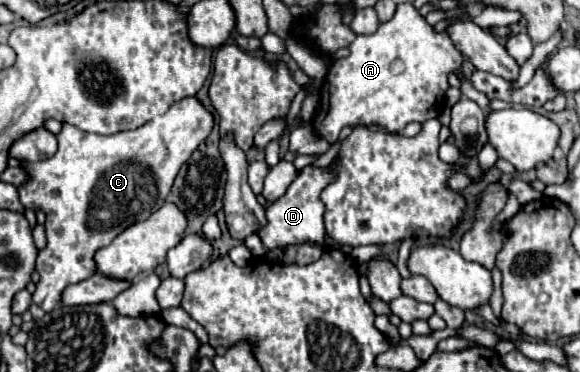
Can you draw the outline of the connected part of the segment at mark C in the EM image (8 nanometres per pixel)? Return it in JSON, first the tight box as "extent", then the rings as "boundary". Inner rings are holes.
{"extent":[18,96,212,312],"boundary":[[[190,96],[186,100],[180,100],[178,104],[172,104],[166,114],[152,118],[140,128],[116,132],[110,136],[90,134],[64,124],[58,134],[58,152],[50,160],[34,164],[22,162],[22,166],[30,174],[30,180],[18,188],[20,202],[32,210],[42,210],[46,214],[46,248],[40,250],[36,260],[40,282],[36,284],[36,292],[32,294],[34,304],[38,304],[44,312],[52,312],[60,304],[62,292],[70,284],[94,276],[98,272],[94,262],[96,250],[108,246],[122,230],[140,220],[146,220],[164,204],[164,198],[170,192],[180,166],[192,156],[202,140],[206,140],[212,128],[212,112],[196,96]]]}

